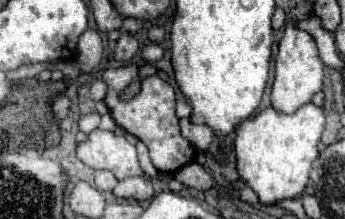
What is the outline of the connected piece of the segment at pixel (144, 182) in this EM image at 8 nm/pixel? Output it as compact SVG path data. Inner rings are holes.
M129 176L115 186L113 194L127 200L149 200L153 196L153 184L149 176Z

